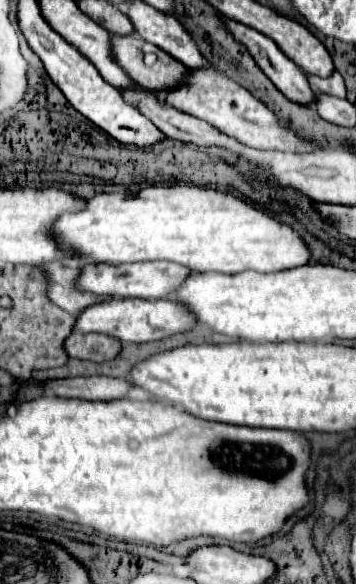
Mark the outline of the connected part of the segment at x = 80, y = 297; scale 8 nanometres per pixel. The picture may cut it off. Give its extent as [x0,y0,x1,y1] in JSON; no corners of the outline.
[43,263,105,315]

